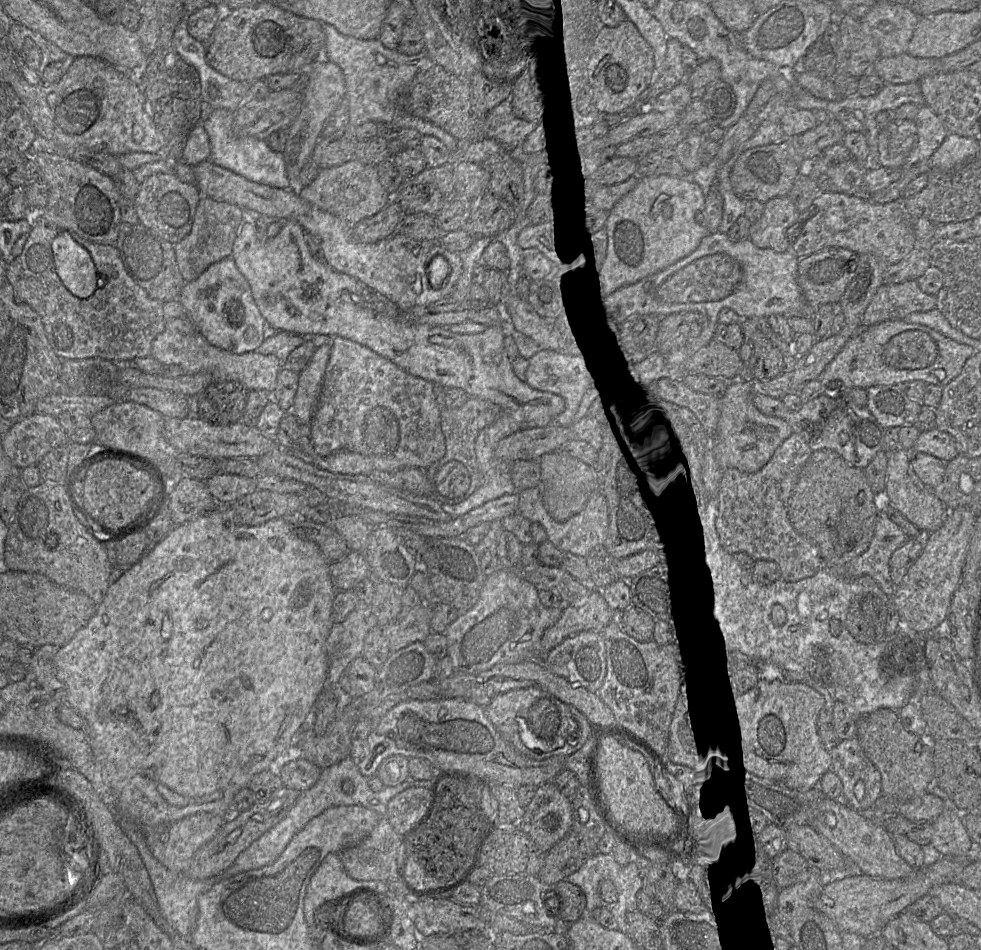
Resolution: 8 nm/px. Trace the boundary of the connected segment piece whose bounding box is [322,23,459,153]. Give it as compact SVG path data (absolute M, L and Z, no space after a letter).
M322 23L322 27L325 32L323 58L326 58L329 61L338 65L342 70L345 79L345 97L348 99L349 105L349 126L355 128L367 122L390 123L399 128L414 129L422 136L434 137L441 143L443 143L451 153L456 153L459 151L459 142L453 136L449 135L444 130L429 121L406 113L398 106L398 99L404 87L411 82L411 80L420 70L426 70L430 68L433 64L436 64L427 55L425 48L424 51L418 54L405 55L399 53L396 49L386 48L378 38L363 40L351 36L346 36L341 34L334 26L328 23Z

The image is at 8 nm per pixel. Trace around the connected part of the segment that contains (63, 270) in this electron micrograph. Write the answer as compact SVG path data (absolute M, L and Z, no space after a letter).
M67 230L52 242L56 272L66 288L78 298L88 298L96 290L98 274L90 253Z

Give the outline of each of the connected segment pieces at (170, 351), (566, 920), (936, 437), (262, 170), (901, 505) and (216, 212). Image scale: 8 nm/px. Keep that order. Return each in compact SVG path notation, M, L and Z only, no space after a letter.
M188 317L165 321L164 331L152 343L151 356L164 366L180 366L187 374L210 372L213 383L235 381L243 384L249 391L264 390L268 393L274 392L278 373L284 367L284 363L272 354L263 355L257 351L235 354L211 345Z
M566 879L553 885L552 891L545 893L544 900L552 915L554 911L554 915L566 925L579 920L586 908L586 897L583 891Z
M937 427L929 431L920 432L914 443L913 451L930 454L945 463L960 454L959 444L956 439Z
M215 109L202 125L208 133L211 153L209 160L249 181L272 188L290 190L283 153L273 151L266 140L237 138L232 131L234 113L226 109Z
M899 448L888 453L884 501L899 510L921 532L932 533L942 527L949 516L949 508L927 487L913 471L909 452Z
M202 197L190 233L176 243L176 261L186 283L196 280L209 266L232 257L233 244L243 224L243 210L236 205Z

